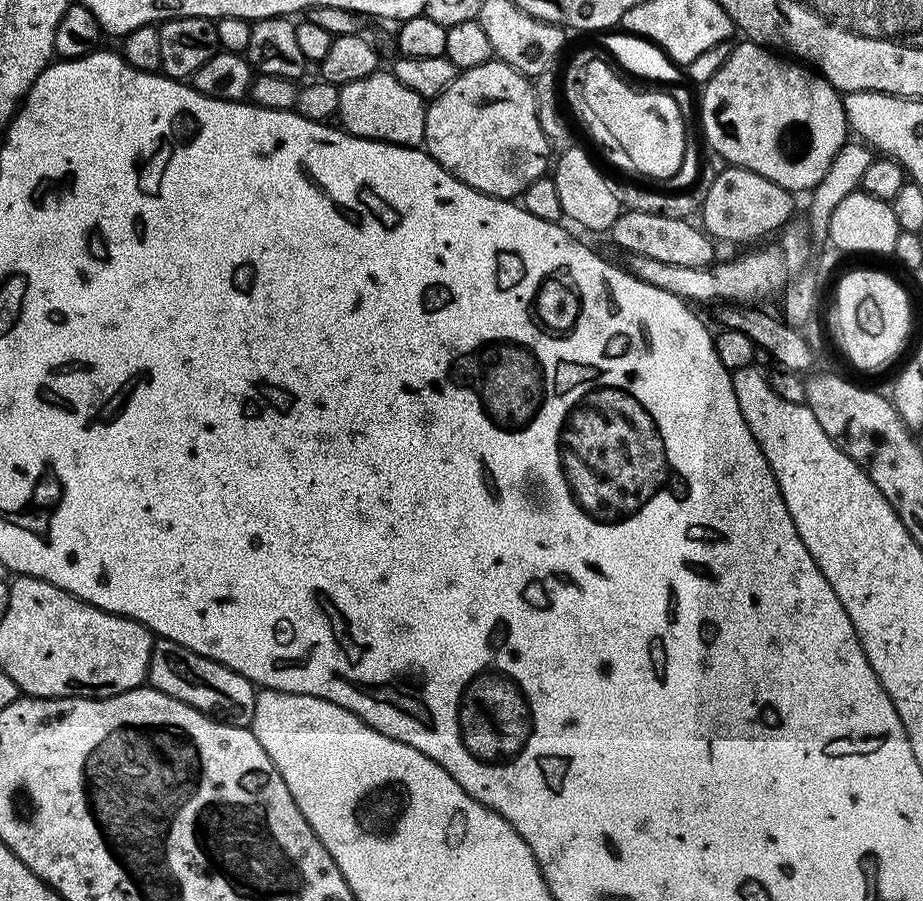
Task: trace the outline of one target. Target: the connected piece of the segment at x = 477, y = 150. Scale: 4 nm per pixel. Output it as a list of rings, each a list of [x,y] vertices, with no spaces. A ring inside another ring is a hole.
[[[498,59],[463,69],[446,91],[427,105],[423,147],[466,186],[512,200],[550,168],[550,141],[538,122],[536,89],[529,77]]]

